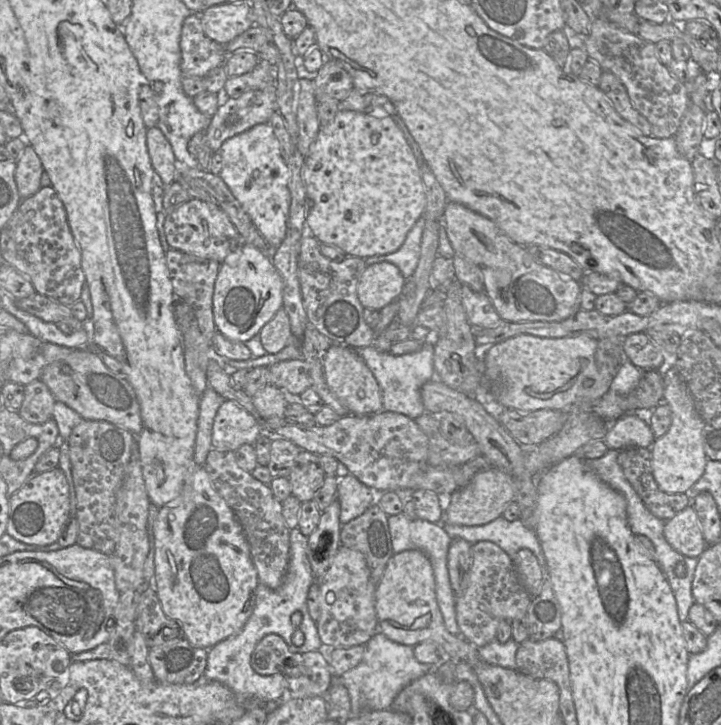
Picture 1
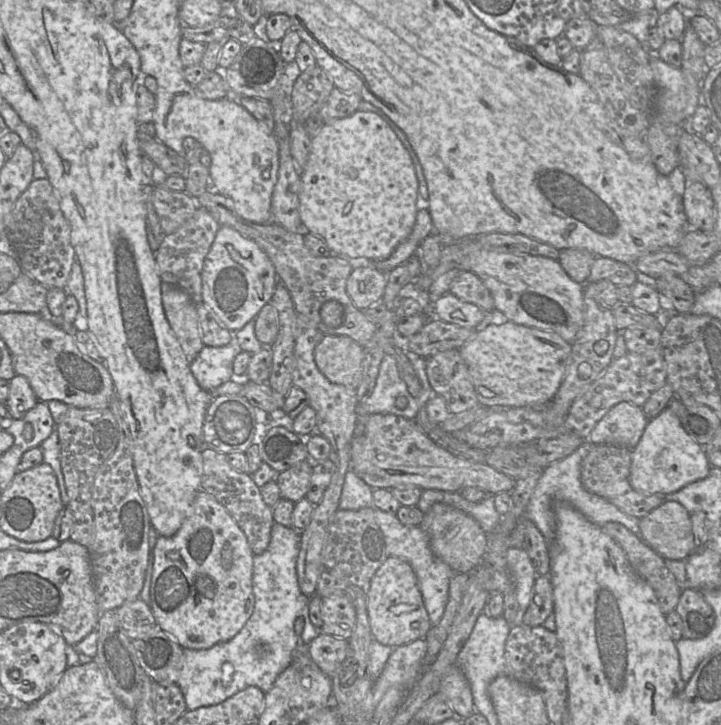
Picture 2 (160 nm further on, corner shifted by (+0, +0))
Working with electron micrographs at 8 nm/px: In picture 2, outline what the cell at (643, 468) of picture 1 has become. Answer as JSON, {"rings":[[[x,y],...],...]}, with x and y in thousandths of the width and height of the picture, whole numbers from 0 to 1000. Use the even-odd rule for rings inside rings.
{"rings":[[[825,612],[806,637],[806,665],[816,679],[842,688],[861,705],[888,716],[917,697],[922,686],[917,681],[893,681],[875,672],[872,666],[875,621],[857,612]]]}

